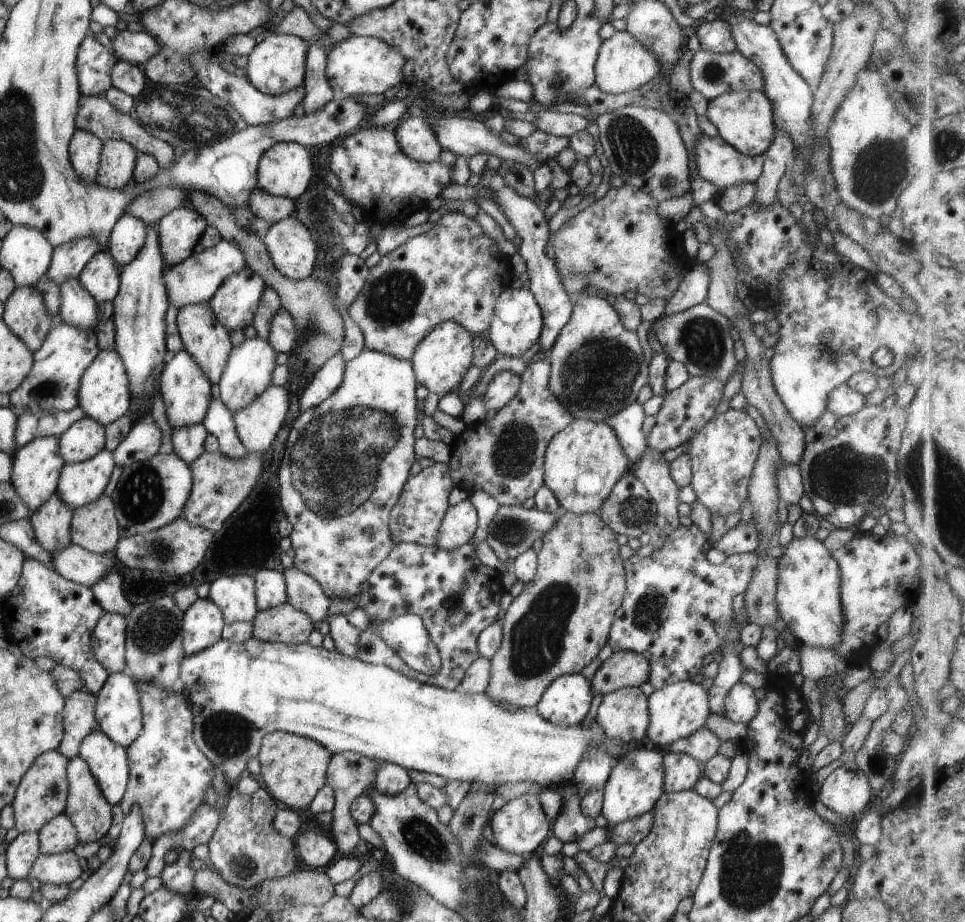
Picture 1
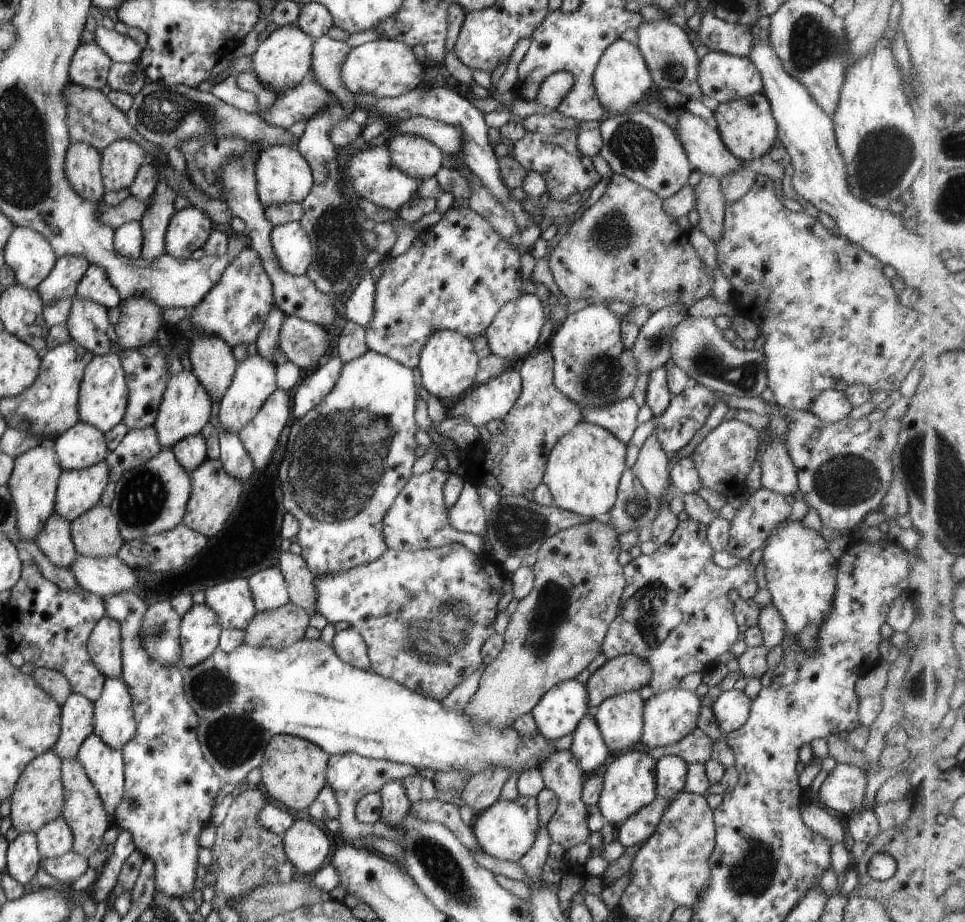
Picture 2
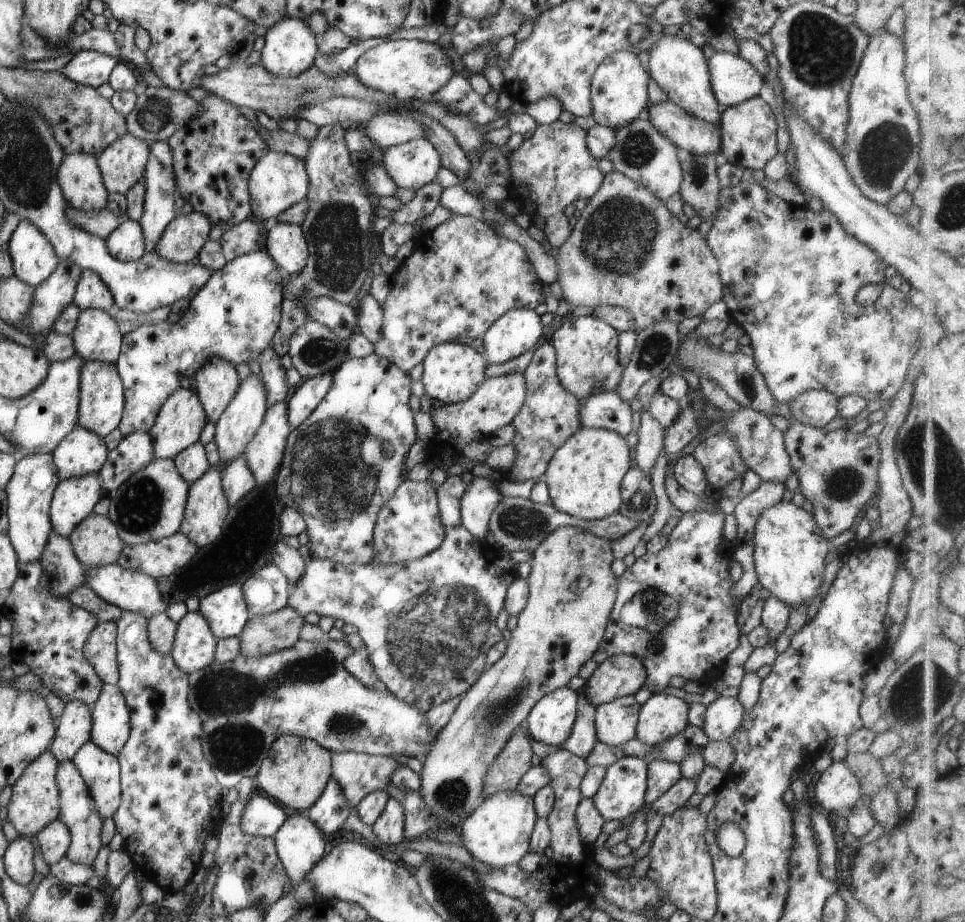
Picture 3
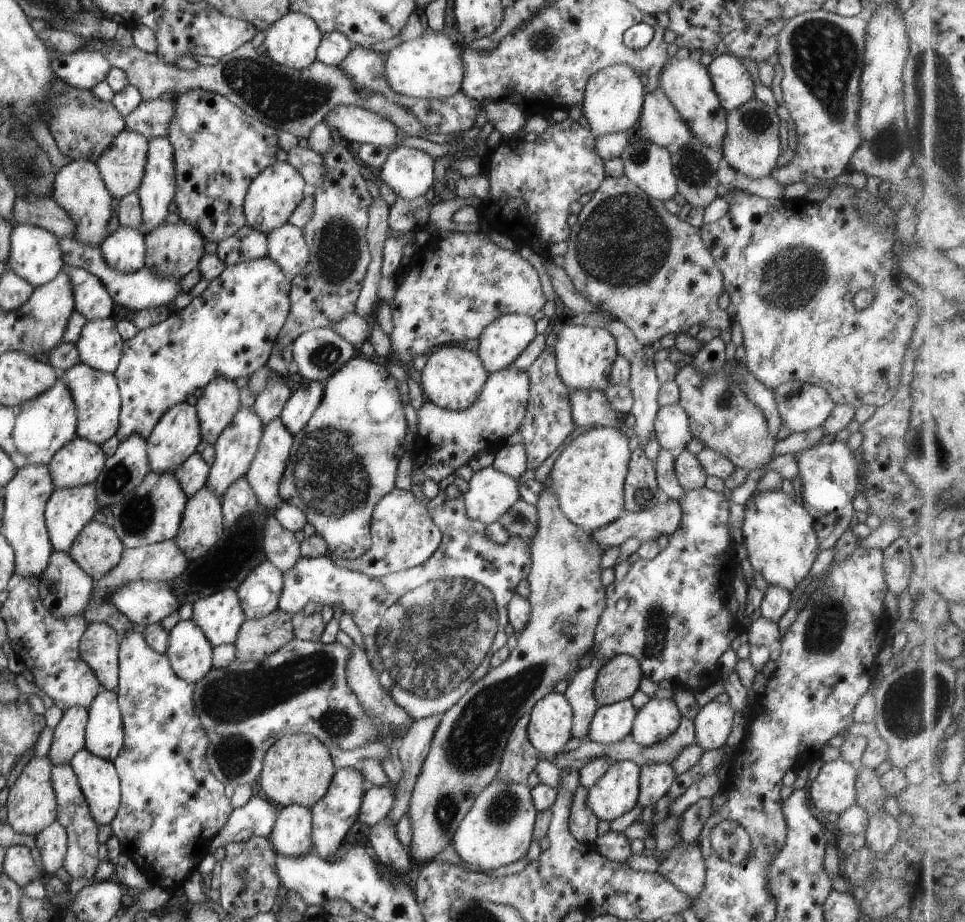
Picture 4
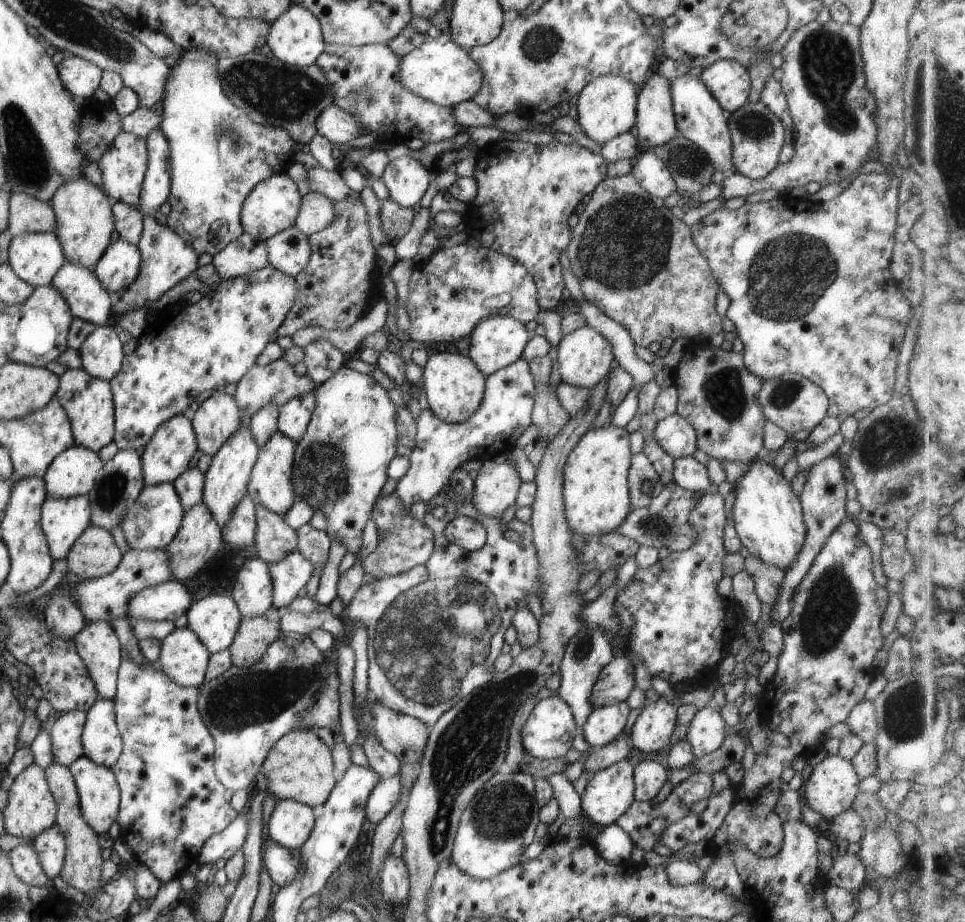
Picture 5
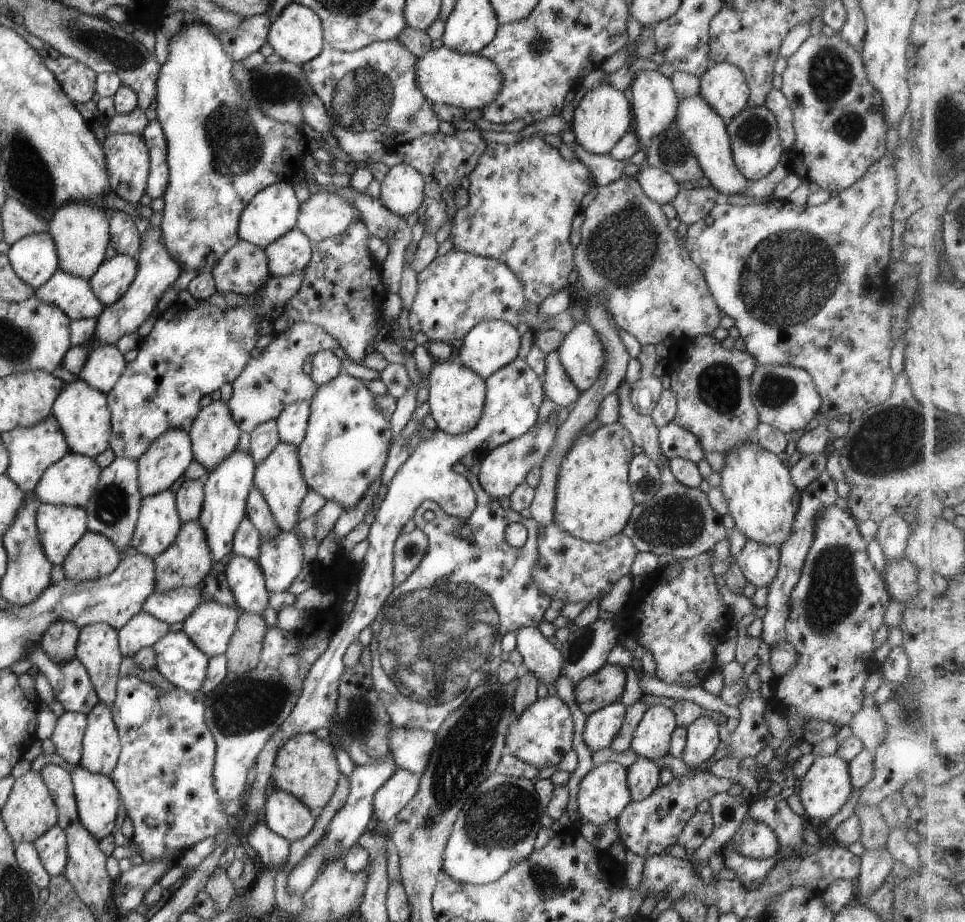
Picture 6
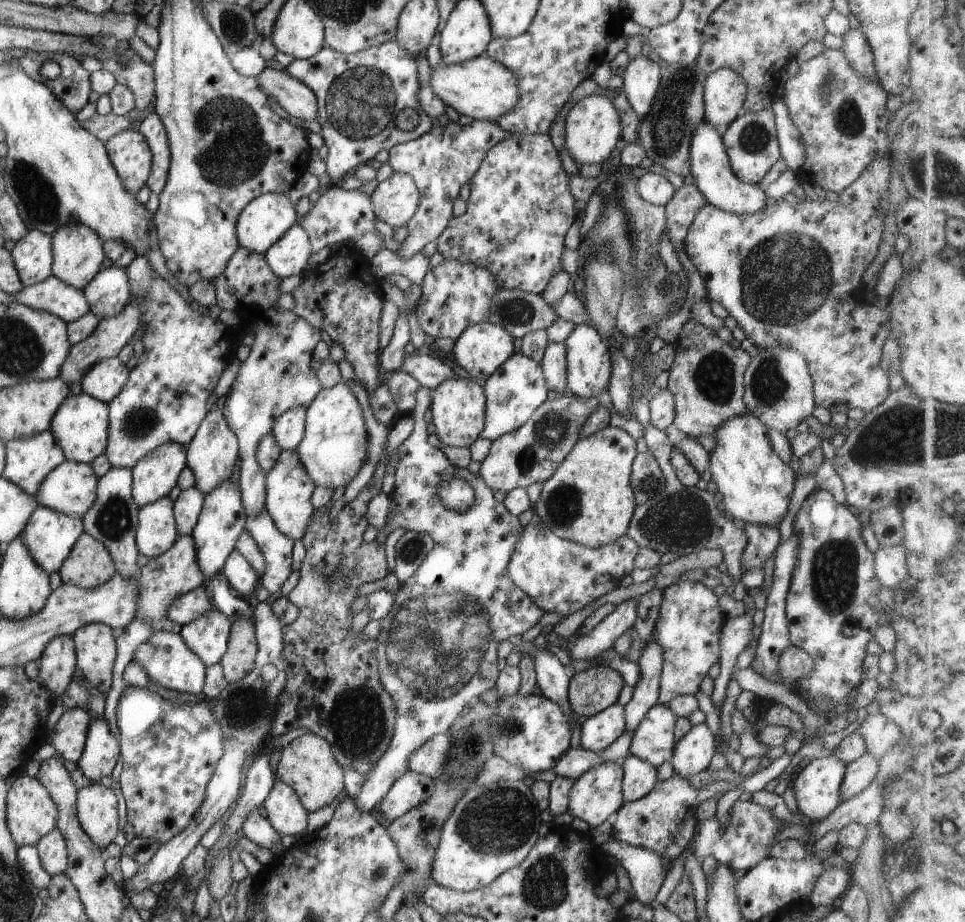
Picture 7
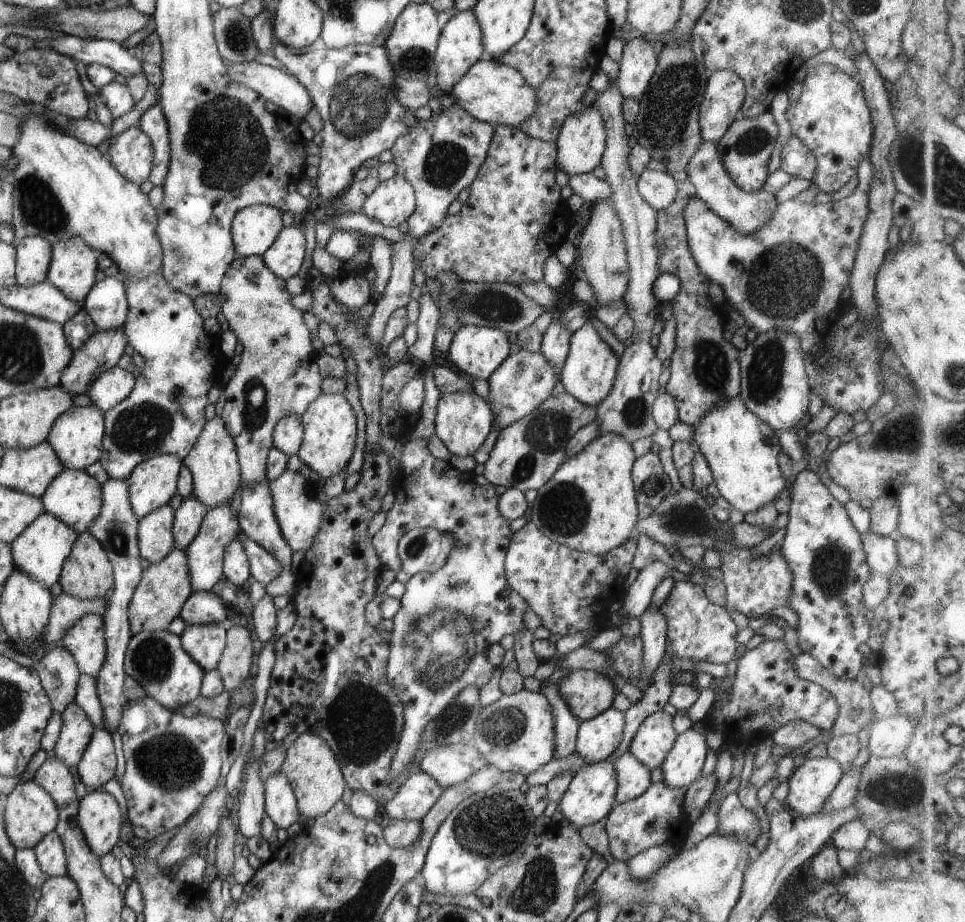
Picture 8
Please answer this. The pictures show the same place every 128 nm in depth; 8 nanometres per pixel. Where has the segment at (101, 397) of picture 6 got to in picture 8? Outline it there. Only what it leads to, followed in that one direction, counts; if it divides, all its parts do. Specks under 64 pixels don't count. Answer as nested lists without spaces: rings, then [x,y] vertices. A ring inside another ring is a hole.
[[[73,405],[55,418],[46,436],[46,441],[55,452],[56,458],[59,459],[63,468],[81,470],[100,457],[103,433],[104,413],[95,405],[85,407]]]

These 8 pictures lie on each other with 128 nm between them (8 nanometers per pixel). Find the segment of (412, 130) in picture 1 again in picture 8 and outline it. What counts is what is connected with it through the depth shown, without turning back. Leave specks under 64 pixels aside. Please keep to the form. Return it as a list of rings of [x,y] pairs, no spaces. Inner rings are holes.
[[[395,174],[375,187],[364,200],[361,212],[384,227],[397,227],[413,209],[412,184]]]

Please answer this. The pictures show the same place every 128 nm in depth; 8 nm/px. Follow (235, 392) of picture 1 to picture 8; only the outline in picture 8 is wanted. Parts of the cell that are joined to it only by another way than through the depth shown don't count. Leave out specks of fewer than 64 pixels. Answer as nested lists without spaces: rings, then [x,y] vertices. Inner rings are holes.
[[[229,505],[207,509],[195,538],[184,550],[187,557],[188,578],[192,592],[210,591],[214,584],[222,577],[224,548],[231,539],[235,539],[237,534],[239,534],[239,531],[237,532],[237,525],[238,523],[233,518]]]

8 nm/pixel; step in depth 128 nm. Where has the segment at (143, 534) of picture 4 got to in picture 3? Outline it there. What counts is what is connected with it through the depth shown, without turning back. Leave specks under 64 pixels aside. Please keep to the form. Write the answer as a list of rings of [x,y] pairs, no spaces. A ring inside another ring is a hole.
[[[153,459],[151,462],[134,472],[108,496],[110,503],[106,517],[115,525],[119,538],[125,545],[138,545],[147,541],[162,539],[175,534],[180,527],[189,484],[179,476],[171,459]]]

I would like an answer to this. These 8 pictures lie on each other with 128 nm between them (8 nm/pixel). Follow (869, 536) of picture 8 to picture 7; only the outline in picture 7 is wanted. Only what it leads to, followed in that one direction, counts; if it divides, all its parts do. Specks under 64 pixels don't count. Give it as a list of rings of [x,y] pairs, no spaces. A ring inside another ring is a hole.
[[[902,542],[889,548],[878,547],[873,554],[873,573],[883,587],[893,591],[905,578],[909,578],[906,550]]]

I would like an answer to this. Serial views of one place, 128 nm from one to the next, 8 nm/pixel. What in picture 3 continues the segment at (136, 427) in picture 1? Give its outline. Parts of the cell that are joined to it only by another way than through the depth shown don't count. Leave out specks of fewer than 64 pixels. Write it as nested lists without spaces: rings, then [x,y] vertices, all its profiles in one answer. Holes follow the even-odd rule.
[[[147,432],[126,434],[115,448],[108,451],[105,462],[96,472],[105,495],[109,495],[131,474],[147,466],[153,456],[153,439]]]

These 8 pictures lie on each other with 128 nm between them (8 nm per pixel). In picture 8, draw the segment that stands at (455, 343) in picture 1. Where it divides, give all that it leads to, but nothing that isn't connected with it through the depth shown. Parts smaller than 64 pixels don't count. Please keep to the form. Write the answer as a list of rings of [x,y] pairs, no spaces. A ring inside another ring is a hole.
[[[455,391],[442,395],[437,401],[434,432],[450,454],[472,456],[490,430],[492,430],[492,412],[482,396]]]

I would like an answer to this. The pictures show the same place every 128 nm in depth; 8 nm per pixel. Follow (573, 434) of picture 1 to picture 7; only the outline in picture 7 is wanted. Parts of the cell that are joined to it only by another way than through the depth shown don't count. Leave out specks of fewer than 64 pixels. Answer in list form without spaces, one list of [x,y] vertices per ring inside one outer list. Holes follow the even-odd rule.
[[[607,426],[577,439],[554,473],[542,482],[539,498],[532,507],[534,519],[540,520],[555,536],[592,549],[618,539],[627,530],[637,505],[629,484],[631,463],[635,455],[635,440],[619,427]]]

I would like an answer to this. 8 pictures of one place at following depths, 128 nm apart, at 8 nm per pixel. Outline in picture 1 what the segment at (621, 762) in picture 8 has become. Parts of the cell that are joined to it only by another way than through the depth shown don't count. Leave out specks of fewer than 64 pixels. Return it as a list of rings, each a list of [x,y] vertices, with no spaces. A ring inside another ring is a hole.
[[[663,751],[663,786],[666,793],[692,789],[702,775],[702,764],[683,753]]]

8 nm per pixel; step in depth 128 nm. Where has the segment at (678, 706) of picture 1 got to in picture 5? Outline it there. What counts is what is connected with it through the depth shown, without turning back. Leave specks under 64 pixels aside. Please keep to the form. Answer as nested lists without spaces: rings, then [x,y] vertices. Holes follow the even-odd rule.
[[[663,698],[646,702],[630,732],[631,746],[641,752],[661,751],[674,729],[676,709]]]

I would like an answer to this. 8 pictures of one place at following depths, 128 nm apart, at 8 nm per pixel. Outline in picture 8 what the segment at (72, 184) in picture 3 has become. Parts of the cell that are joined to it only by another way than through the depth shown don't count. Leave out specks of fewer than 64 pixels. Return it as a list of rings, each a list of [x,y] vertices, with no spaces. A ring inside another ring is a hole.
[[[80,236],[71,237],[52,244],[50,263],[46,272],[46,280],[58,288],[63,296],[82,306],[88,290],[95,284],[96,260],[99,252],[87,246]]]

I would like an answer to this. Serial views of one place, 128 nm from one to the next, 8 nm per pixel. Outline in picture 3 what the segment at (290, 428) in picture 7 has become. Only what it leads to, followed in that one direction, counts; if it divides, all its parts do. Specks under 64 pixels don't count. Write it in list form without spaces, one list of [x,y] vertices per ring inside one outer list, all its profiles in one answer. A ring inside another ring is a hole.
[[[332,371],[314,377],[307,377],[303,384],[287,400],[287,418],[291,428],[297,428],[315,410],[315,407],[327,394],[332,381]]]

